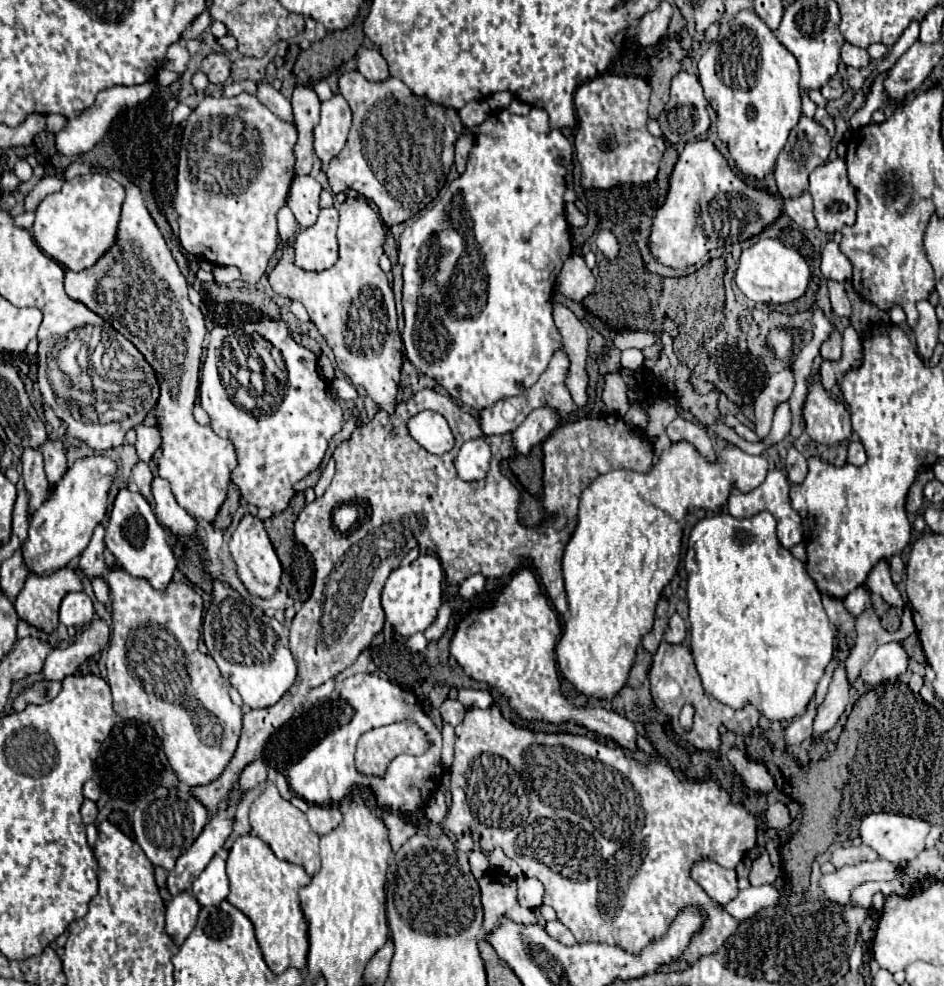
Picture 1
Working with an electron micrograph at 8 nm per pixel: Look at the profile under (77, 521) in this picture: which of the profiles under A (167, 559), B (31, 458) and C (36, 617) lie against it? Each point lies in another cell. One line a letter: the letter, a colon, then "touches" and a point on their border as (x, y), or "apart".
A: touches (107, 514)
B: touches (43, 503)
C: touches (50, 572)

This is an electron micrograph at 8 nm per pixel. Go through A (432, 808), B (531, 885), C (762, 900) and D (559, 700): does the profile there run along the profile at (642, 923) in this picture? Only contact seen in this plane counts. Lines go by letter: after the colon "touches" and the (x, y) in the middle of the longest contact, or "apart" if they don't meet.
A: touches (448, 809)
B: touches (541, 882)
C: touches (730, 914)
D: touches (623, 746)

